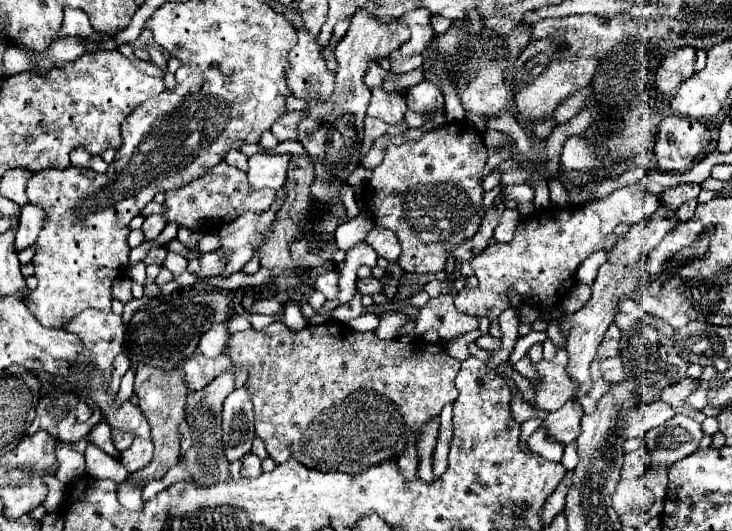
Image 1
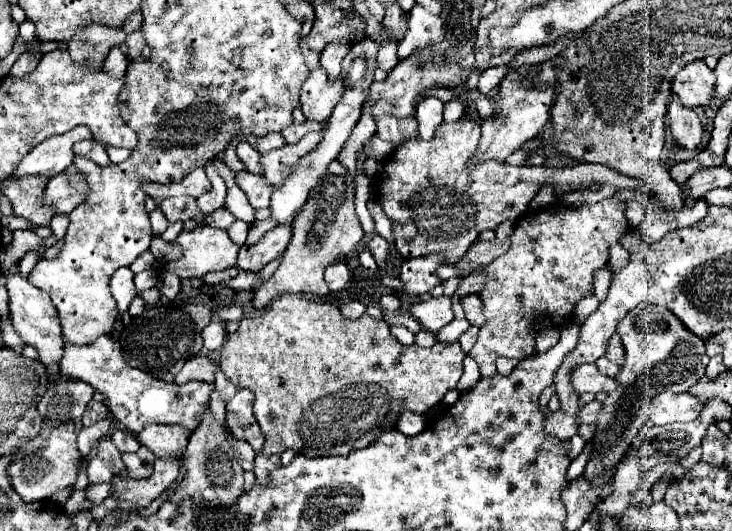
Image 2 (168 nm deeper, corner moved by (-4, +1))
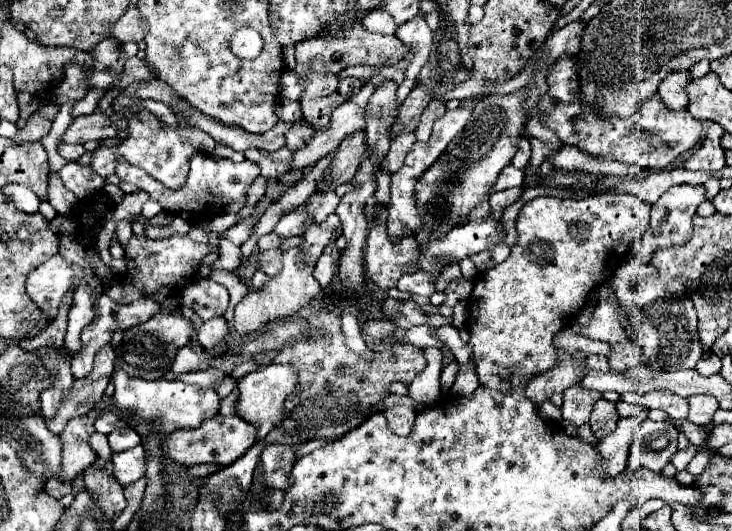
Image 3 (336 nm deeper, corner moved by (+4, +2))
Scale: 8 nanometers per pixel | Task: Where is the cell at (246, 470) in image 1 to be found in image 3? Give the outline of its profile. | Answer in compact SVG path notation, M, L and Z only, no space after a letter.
M214 415L210 419L204 419L200 427L196 429L176 429L174 433L166 435L162 441L162 451L166 457L180 465L202 465L202 463L218 463L218 465L232 465L238 461L256 441L256 429L248 425L246 421L240 421L238 417L224 417Z

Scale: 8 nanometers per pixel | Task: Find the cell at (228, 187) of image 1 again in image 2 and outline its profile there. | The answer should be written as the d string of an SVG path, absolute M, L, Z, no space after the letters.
M238 172L236 184L246 192L252 208L268 208L270 206L270 196L272 196L272 190L276 190L276 188L268 186L264 182L264 178L250 174L250 172Z

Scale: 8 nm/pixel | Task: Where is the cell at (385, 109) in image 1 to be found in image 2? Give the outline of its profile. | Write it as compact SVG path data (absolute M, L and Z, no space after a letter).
M382 100L380 104L374 106L372 114L378 124L378 136L386 142L392 144L392 150L398 148L406 140L418 138L418 122L414 118L396 118L390 112L390 106Z

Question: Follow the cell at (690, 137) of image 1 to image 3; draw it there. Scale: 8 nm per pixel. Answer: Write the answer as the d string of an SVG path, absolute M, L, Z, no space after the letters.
M670 73L658 87L658 97L668 111L684 111L688 105L688 73Z

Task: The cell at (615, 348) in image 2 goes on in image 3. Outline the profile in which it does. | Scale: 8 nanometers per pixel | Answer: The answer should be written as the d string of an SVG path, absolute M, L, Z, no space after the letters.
M630 341L614 343L610 347L612 347L612 351L608 355L608 361L610 361L610 367L616 371L632 369L632 367L644 363L644 357L640 357L640 349L636 349L636 345L632 345Z

